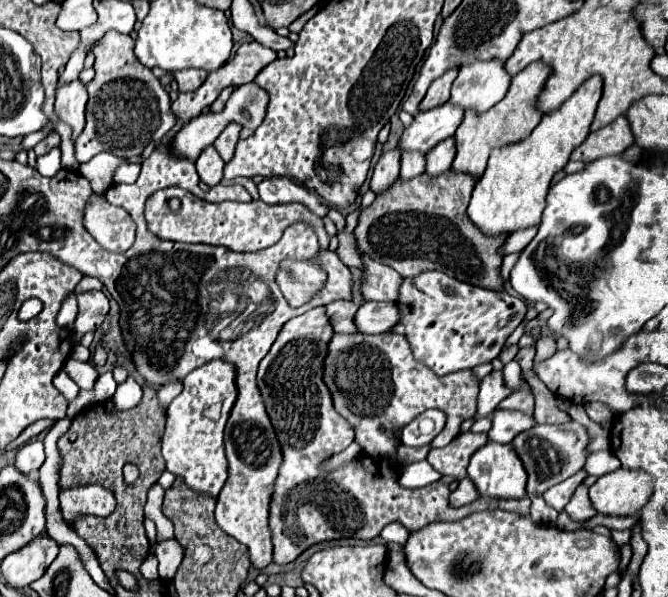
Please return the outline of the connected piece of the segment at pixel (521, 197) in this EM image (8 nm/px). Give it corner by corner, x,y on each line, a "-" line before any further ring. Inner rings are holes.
597,75
591,77
557,111
543,117
525,141
503,149
495,149
491,153
487,169
483,177
477,181
467,209
471,223
479,231
483,231
483,235
511,235
519,229
539,225
545,195
553,175
567,165
573,149
579,147
589,135
589,125
593,121
595,107
601,99
601,87
603,81
599,81

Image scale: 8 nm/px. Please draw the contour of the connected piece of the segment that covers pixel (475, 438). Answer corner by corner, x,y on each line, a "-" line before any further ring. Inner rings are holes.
461,433
443,449
431,449
427,461
443,475
451,475
457,481
467,477
467,465
471,455
489,443
487,433

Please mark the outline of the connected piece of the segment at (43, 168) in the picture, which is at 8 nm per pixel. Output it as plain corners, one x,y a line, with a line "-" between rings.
53,147
49,153
37,157
37,171
41,175
53,177
53,173
57,173
61,169
61,147

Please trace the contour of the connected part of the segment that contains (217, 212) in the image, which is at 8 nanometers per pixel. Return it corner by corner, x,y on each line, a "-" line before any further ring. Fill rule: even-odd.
167,187
161,191
155,191
145,205
145,219
149,229
161,237
171,241
183,241
183,243
211,243
211,245
223,245
233,251
257,251
261,247
269,247
279,241
283,231
297,223
305,221
319,233
319,245
325,249
329,247
329,235
323,229
321,217
311,213
301,203
287,203
287,205
267,205
263,201
249,201
249,203
237,203
237,201
223,201
223,203
207,203
199,197
195,197
189,191
183,191
181,187
-
169,197
181,199
179,211
169,211
165,201

